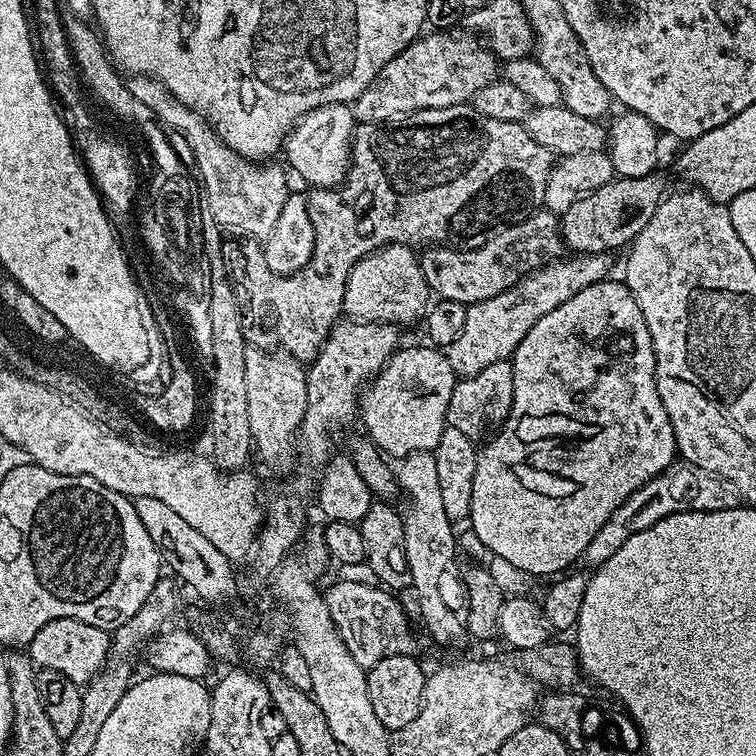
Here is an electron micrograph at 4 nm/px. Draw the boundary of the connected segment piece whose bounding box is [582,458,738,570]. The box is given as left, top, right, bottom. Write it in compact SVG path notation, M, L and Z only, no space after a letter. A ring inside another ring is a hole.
M679 458L673 460L662 474L650 478L650 482L643 484L610 518L602 525L602 530L590 538L590 546L586 546L582 557L585 569L595 570L602 567L610 558L614 558L618 546L626 542L626 538L634 538L638 530L646 530L654 526L654 522L662 522L662 518L670 518L670 514L679 512L730 512L737 507L738 493L733 484L728 484L720 476L702 470L702 466L694 466L689 460Z

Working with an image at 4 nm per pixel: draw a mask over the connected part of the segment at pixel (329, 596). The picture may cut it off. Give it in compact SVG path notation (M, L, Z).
M340 580L323 589L326 610L330 612L330 618L334 620L346 650L354 662L358 662L358 666L365 670L382 662L382 658L410 656L417 651L416 636L408 625L408 616L403 606L392 597L395 595L391 591L372 584L363 584L360 580Z

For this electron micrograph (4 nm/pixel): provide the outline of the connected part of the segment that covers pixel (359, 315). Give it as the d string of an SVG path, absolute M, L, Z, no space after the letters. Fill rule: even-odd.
M385 244L362 258L346 278L343 315L363 324L412 324L427 312L430 293L426 274L422 274L420 257L415 247L406 244Z

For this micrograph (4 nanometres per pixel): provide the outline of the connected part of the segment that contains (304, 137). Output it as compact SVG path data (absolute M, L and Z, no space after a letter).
M327 104L310 110L284 141L283 155L288 155L287 167L297 172L313 189L334 188L344 182L352 159L352 133L358 121L347 104Z

